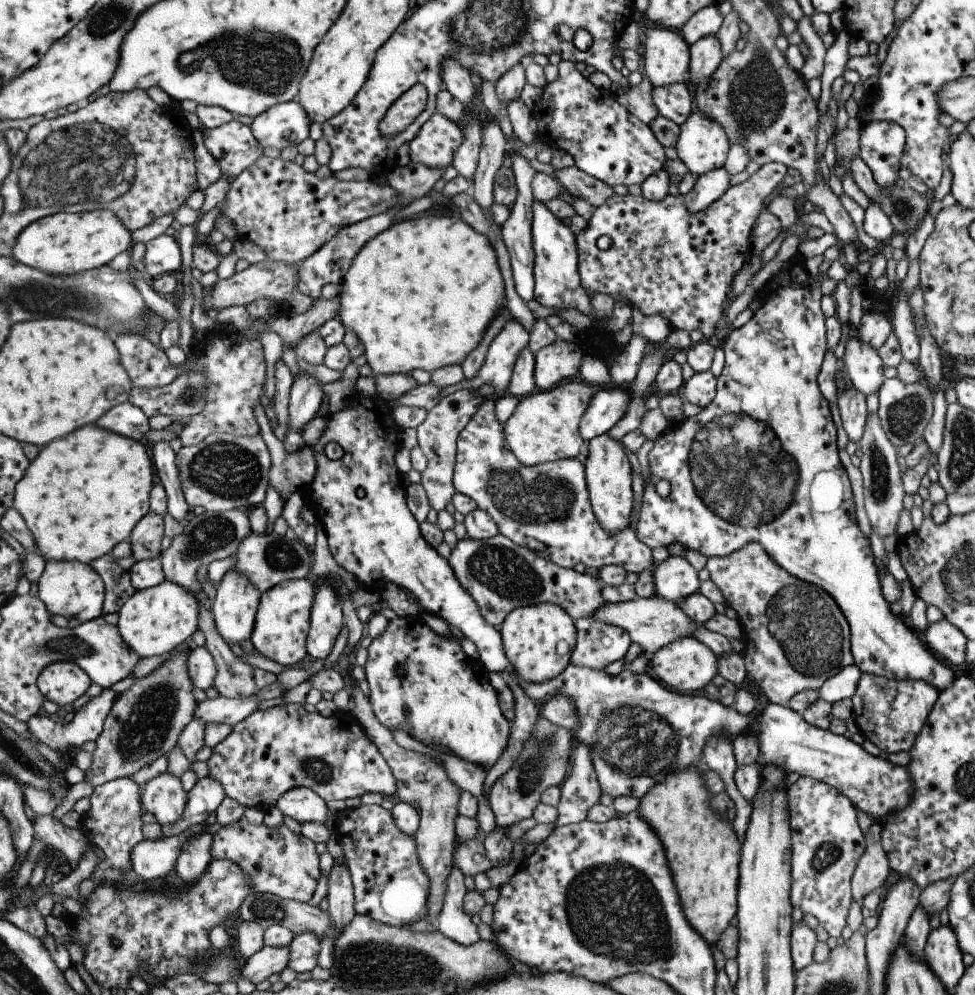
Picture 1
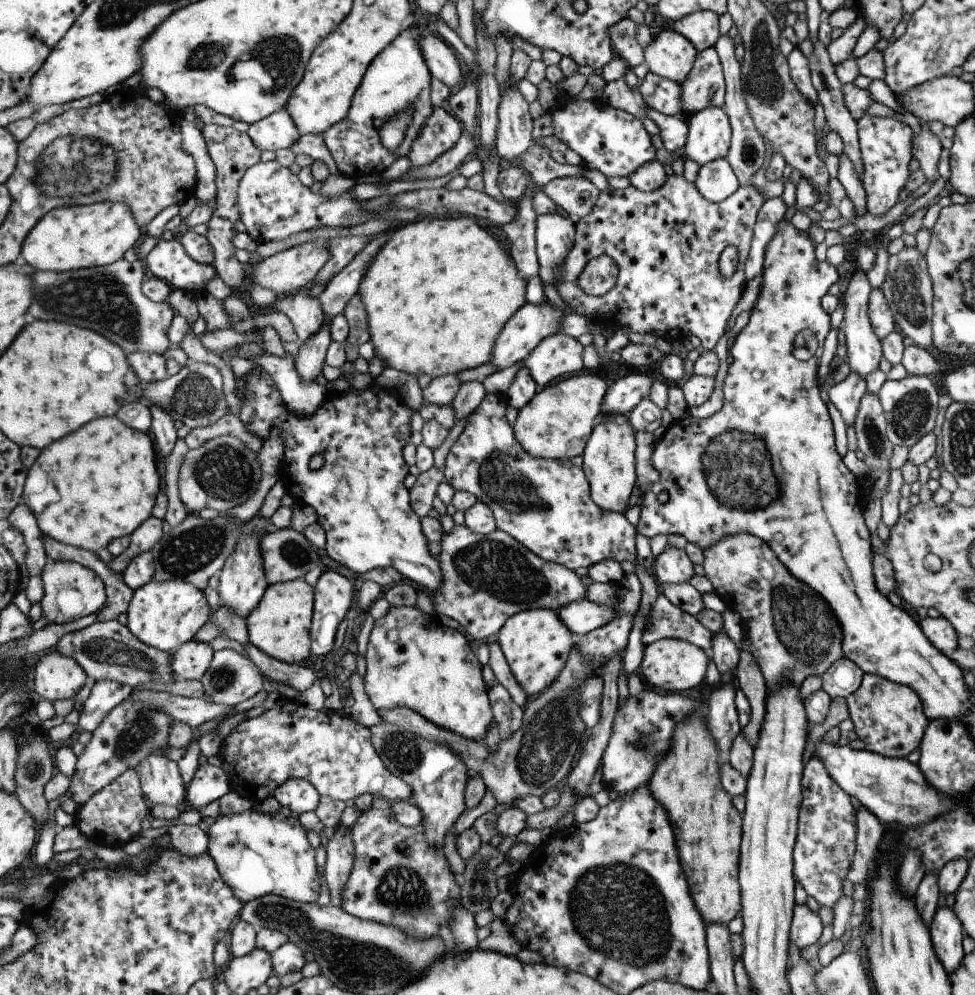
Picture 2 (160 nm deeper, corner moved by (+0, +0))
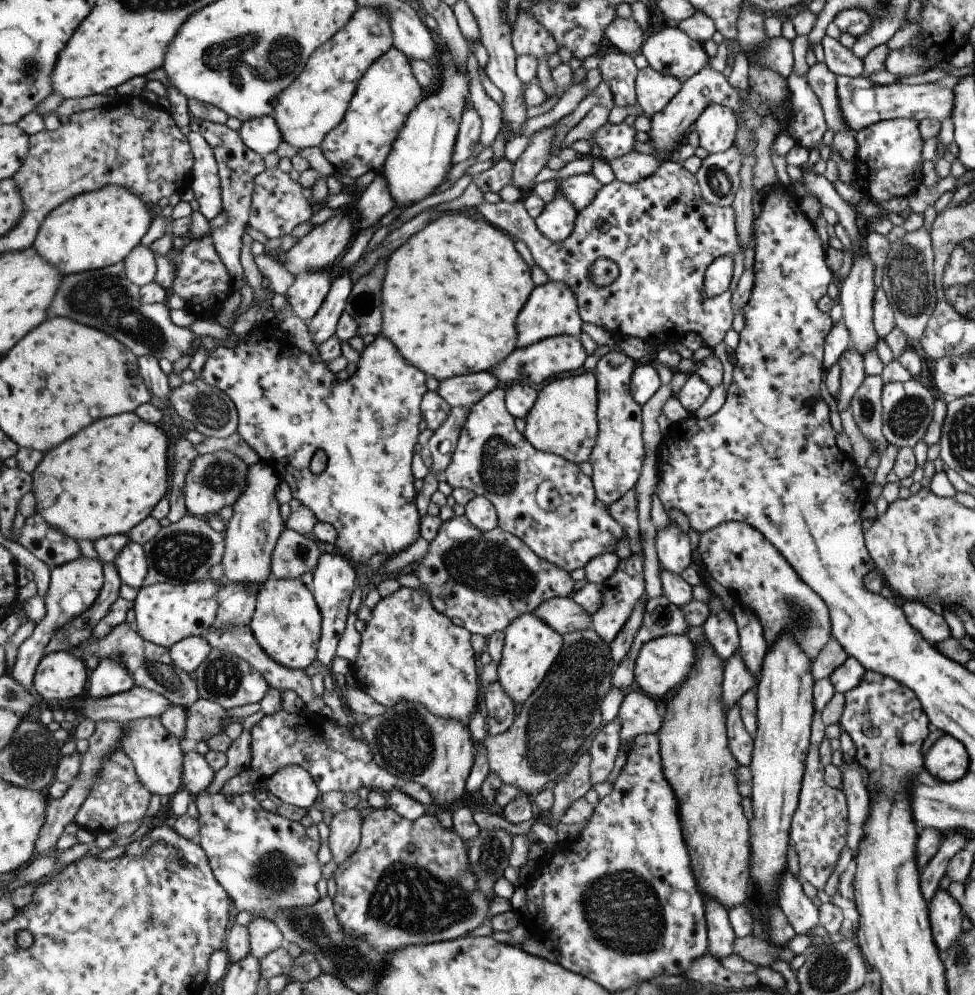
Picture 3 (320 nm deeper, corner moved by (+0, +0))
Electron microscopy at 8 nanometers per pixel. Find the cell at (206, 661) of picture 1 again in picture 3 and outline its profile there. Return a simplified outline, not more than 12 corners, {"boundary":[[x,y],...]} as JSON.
{"boundary":[[193,636],[170,650],[177,667],[196,673],[213,648]]}

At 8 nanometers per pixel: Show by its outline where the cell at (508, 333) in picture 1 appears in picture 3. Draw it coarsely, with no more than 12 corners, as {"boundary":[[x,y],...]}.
{"boundary":[[534,286],[515,318],[515,349],[580,338],[573,292]]}

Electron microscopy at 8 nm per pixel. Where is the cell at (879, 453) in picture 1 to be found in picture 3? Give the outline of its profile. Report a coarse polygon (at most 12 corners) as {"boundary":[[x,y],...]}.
{"boundary":[[866,375],[850,401],[861,438],[877,453],[888,446],[879,375]]}

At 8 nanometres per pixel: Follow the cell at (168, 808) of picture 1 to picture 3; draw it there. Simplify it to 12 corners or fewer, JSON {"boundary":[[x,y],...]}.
{"boundary":[[160,718],[125,723],[123,750],[141,784],[173,798],[181,739]]}

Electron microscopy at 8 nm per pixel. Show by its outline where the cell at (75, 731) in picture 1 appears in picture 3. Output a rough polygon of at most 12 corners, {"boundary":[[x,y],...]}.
{"boundary":[[113,658],[91,672],[87,696],[101,700],[136,687]]}

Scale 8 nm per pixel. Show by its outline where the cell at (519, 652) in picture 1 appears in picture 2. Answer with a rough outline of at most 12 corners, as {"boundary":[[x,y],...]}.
{"boundary":[[555,612],[505,619],[494,639],[526,696],[557,678],[575,641]]}

